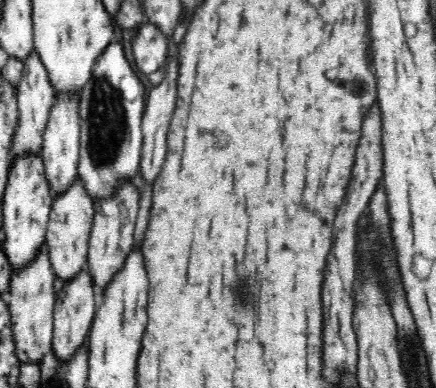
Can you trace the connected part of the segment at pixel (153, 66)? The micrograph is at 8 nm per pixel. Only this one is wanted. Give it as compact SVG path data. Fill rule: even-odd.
M145 21L138 27L132 43L135 63L143 74L155 73L167 57L168 40L165 34L152 23Z

